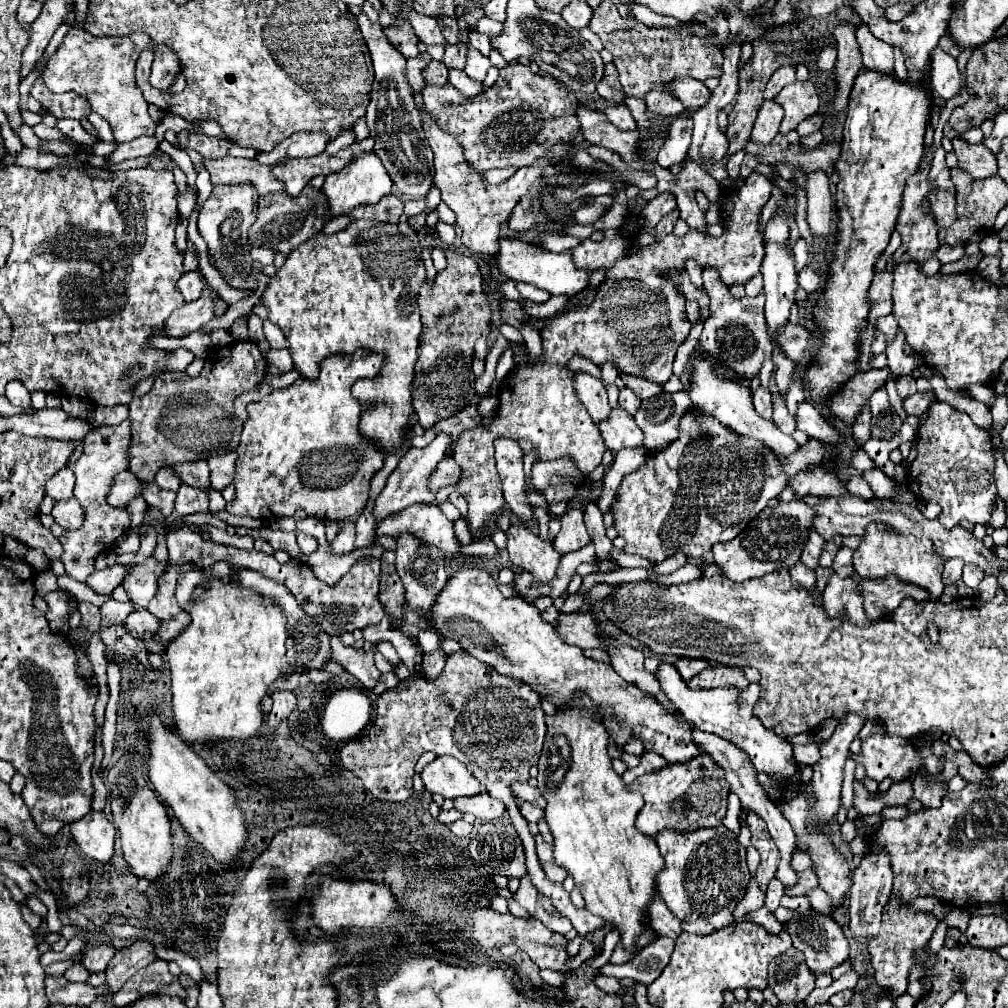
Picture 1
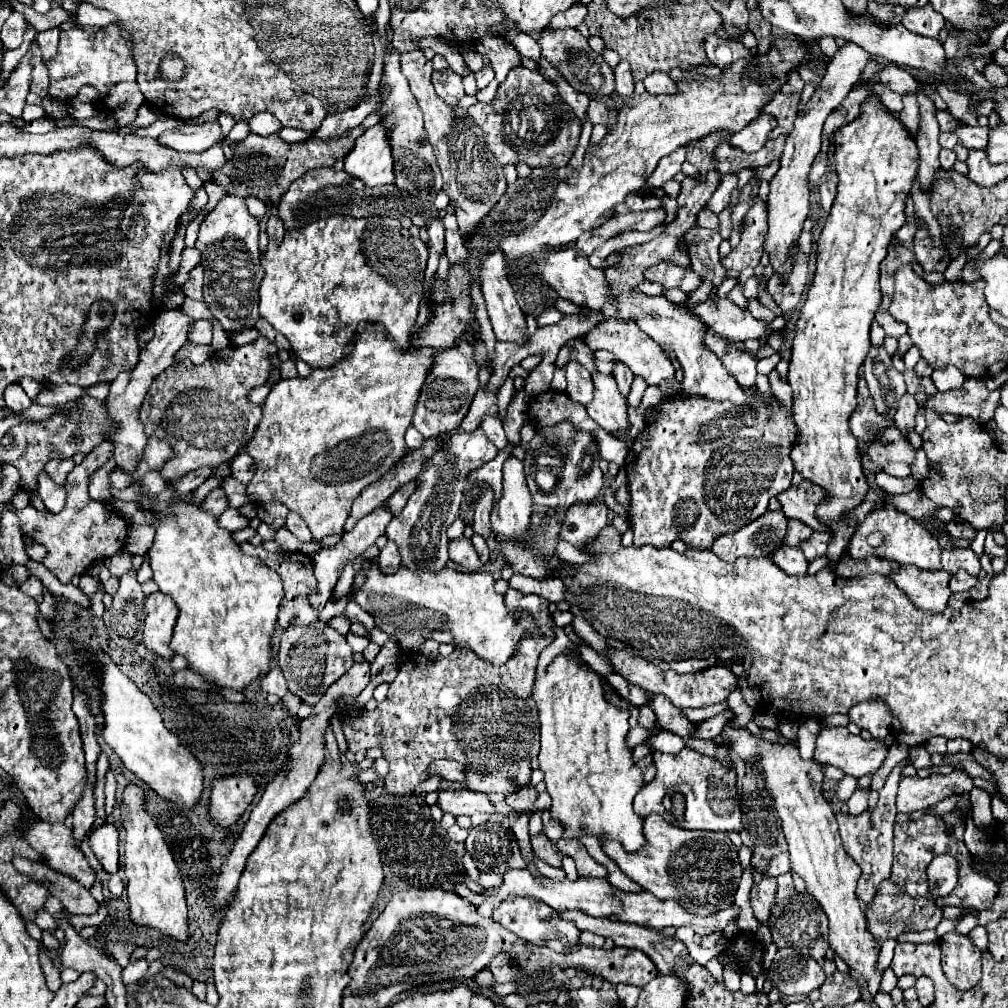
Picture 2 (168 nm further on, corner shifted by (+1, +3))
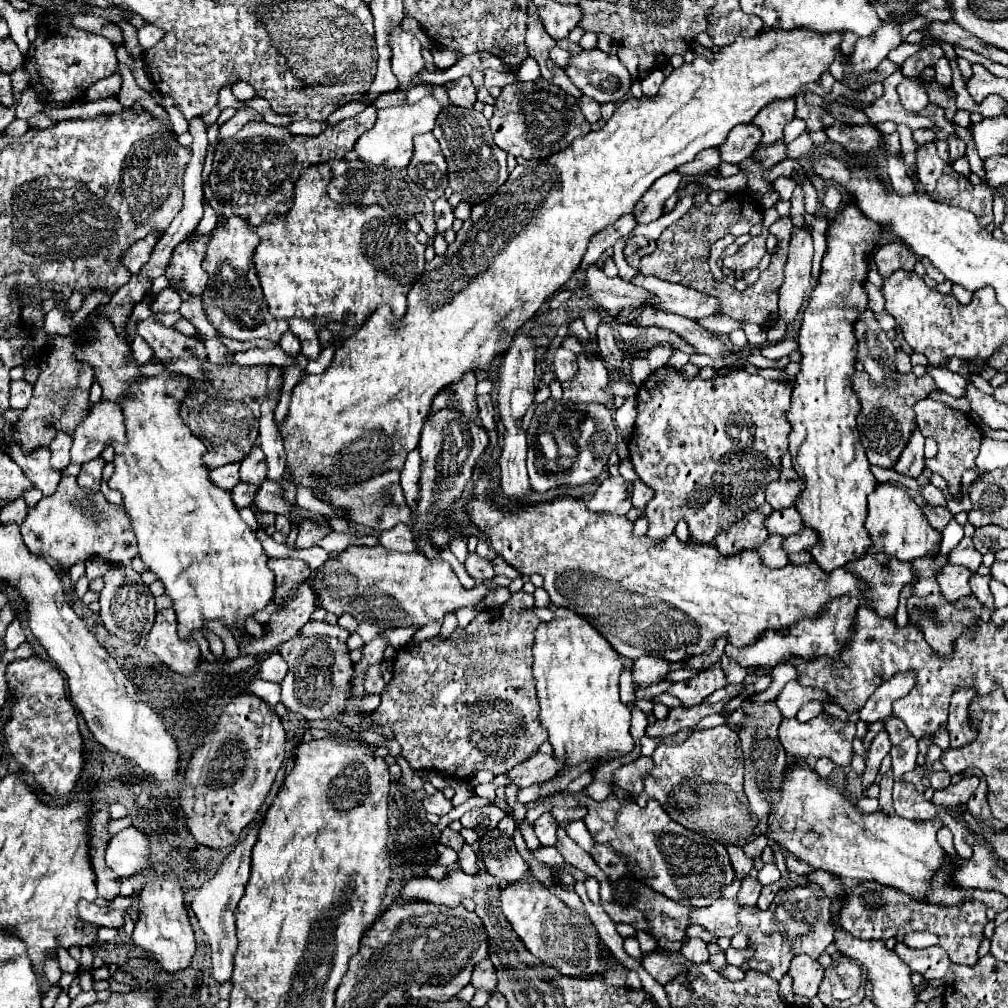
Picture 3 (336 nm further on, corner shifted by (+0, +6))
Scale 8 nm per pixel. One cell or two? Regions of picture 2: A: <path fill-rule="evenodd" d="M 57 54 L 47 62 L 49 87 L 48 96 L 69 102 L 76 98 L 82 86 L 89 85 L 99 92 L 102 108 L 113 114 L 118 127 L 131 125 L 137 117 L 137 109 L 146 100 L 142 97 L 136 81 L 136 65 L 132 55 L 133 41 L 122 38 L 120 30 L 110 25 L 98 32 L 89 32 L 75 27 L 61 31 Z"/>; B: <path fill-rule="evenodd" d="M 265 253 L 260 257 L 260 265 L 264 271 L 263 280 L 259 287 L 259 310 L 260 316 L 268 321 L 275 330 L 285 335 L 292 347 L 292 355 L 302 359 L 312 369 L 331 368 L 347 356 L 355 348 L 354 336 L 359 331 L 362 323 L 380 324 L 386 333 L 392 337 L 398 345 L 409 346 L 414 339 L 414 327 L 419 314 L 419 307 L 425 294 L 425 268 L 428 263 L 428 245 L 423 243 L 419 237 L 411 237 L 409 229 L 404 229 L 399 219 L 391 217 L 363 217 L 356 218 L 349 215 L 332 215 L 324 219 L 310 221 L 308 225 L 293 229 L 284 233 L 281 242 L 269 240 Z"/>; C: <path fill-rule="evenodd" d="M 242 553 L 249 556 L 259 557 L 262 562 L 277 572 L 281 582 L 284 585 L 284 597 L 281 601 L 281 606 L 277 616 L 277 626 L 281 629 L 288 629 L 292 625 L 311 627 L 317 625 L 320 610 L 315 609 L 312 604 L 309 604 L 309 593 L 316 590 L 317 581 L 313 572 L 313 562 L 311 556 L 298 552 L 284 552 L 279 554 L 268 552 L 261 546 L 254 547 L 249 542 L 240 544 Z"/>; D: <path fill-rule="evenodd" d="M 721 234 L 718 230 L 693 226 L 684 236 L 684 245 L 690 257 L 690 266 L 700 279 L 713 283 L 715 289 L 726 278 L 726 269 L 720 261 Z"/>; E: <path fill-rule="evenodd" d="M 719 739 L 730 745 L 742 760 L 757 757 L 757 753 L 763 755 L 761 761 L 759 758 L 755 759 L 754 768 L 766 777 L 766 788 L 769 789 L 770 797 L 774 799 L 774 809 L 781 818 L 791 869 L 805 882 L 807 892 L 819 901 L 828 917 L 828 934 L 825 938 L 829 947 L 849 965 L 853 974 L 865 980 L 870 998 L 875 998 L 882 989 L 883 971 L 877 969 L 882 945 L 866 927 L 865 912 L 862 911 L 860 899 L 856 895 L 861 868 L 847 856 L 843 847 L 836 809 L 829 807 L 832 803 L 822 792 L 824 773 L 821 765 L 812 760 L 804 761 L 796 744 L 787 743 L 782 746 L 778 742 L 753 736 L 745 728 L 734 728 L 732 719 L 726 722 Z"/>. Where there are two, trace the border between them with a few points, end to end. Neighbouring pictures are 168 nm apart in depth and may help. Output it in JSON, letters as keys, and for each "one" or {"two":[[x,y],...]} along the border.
{"A":"one","B":"one","C":"one","D":"one","E":"one"}

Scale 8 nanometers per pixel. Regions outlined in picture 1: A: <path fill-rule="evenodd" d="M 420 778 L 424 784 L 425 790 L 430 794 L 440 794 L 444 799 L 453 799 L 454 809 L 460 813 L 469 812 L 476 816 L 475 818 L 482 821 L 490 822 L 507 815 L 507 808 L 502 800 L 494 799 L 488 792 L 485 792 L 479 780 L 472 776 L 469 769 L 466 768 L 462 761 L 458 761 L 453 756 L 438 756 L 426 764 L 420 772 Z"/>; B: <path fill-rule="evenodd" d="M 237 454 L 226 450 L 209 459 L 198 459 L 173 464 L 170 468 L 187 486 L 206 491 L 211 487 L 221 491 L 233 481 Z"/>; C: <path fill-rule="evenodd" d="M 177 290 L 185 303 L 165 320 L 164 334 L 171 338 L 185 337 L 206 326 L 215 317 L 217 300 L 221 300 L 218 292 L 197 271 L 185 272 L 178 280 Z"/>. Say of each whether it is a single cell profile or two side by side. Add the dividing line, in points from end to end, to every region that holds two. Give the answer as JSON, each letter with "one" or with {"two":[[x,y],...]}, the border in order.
{"A":{"two":[[483,791],[474,795],[459,796],[453,799]]},"B":{"two":[[207,459],[208,473],[210,486]]},"C":{"two":[[205,281],[198,297],[185,303]]}}

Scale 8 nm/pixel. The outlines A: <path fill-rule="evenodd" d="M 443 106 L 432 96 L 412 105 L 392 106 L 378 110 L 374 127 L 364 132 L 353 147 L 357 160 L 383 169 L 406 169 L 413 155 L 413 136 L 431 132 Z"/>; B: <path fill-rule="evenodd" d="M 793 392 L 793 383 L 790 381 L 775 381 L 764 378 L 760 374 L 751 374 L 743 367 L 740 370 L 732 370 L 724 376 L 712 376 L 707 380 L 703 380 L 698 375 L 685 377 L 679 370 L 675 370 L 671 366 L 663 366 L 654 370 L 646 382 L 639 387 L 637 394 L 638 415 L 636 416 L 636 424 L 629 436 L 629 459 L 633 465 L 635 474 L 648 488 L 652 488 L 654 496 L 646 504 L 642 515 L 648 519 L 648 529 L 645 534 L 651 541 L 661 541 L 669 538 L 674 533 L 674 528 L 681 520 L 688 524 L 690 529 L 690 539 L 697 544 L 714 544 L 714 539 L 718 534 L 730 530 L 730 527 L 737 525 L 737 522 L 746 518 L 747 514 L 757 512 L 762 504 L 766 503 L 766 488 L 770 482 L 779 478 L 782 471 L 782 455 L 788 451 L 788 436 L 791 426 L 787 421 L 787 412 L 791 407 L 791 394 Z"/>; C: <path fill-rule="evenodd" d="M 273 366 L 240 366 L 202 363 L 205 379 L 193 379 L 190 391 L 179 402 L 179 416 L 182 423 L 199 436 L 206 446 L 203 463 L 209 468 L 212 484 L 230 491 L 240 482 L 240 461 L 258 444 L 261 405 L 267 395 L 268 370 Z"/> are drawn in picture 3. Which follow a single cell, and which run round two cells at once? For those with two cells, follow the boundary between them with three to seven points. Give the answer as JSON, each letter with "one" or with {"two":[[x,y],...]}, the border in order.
{"A":"one","B":"one","C":{"two":[[239,463],[232,461],[209,470]]}}

